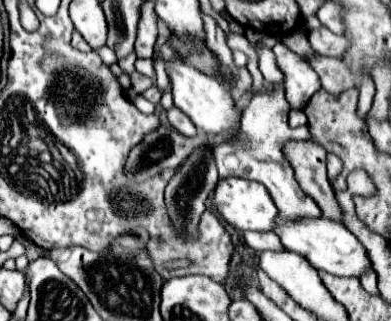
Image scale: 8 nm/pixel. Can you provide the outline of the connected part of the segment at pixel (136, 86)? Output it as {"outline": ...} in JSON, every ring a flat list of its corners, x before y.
{"outline":[[133,71,131,75,129,75,131,81,131,87,137,93,143,93,145,89,149,89,155,81,153,79,149,79,149,77,137,72]]}

